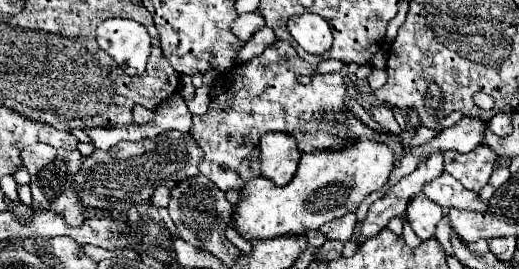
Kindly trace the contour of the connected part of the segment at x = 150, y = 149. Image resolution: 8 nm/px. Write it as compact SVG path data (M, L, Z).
M166 131L154 139L128 143L122 141L108 151L94 151L82 157L82 169L74 175L72 183L78 189L78 199L82 199L84 209L108 211L110 215L120 215L130 205L150 205L156 187L164 185L174 189L174 185L184 179L200 175L198 163L202 161L202 149L198 143L180 131Z

